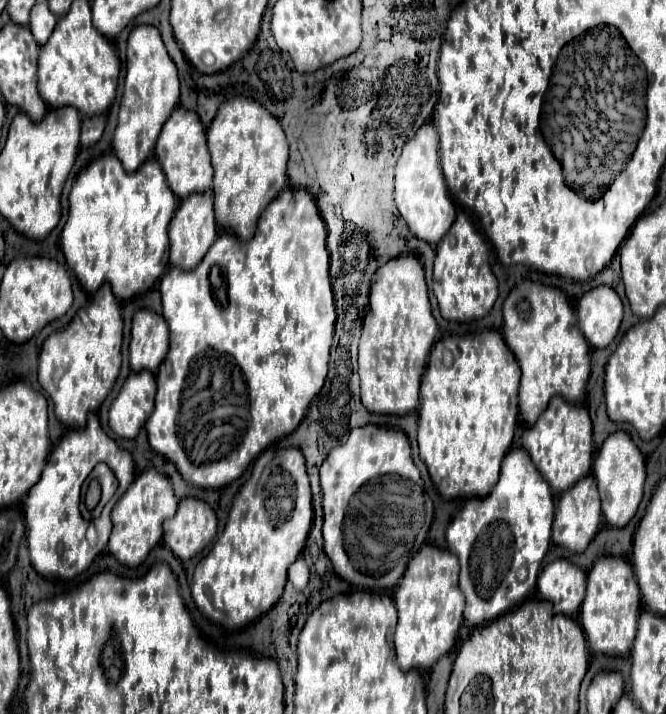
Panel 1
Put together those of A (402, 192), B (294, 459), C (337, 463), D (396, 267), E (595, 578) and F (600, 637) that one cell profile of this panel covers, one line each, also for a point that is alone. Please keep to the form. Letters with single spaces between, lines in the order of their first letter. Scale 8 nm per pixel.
A
B
C
D
E F

